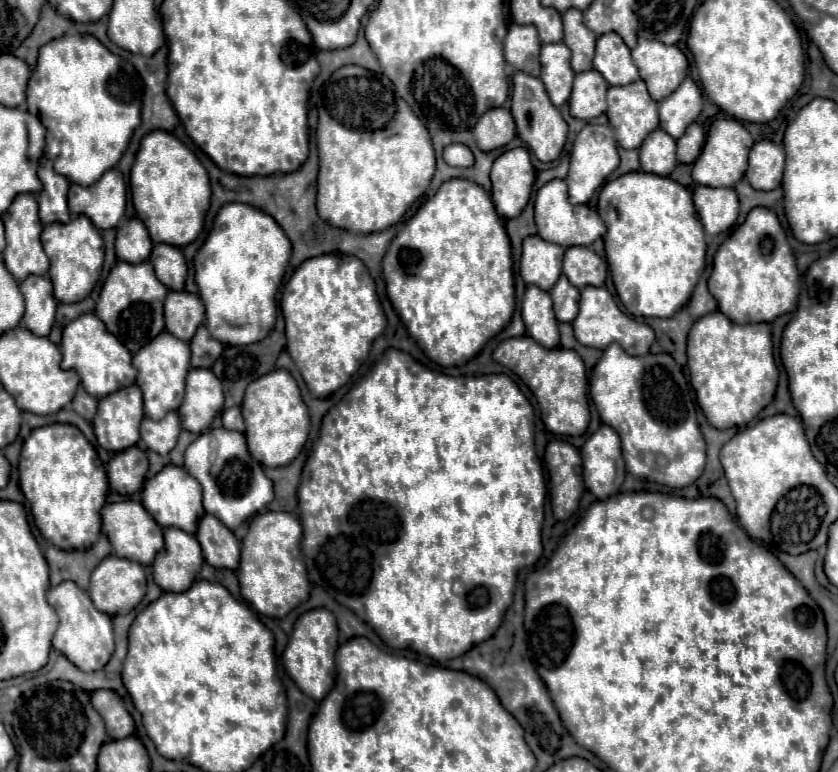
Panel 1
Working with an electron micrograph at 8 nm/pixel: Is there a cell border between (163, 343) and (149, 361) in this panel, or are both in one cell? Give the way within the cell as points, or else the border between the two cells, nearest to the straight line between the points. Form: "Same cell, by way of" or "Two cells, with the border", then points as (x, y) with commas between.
Same cell, by way of (146, 355)

